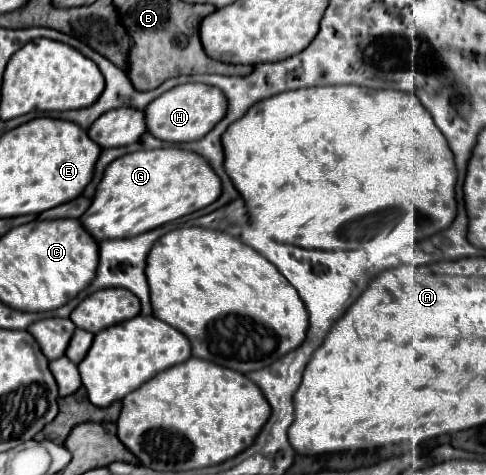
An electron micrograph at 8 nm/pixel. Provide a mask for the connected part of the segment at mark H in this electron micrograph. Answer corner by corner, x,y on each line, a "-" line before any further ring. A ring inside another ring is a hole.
187,83
187,85
179,85
173,87
171,91
163,93
161,97
157,97
147,109
147,131
163,141
171,141
171,143
187,143
187,141
197,141
201,137
205,137
205,133
209,133
217,121
221,121
221,117
225,117
225,109
227,109
227,101
225,95
211,85
203,85
203,83

